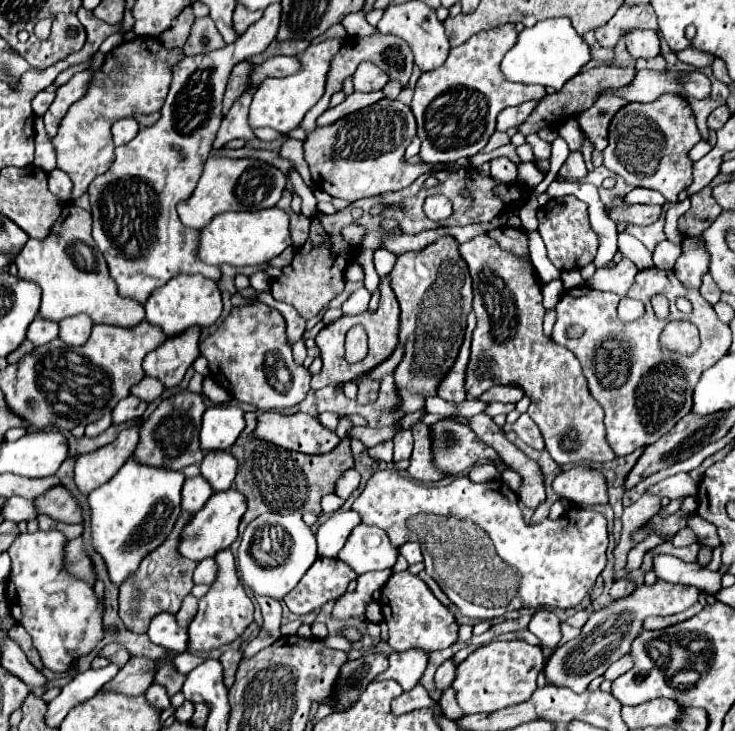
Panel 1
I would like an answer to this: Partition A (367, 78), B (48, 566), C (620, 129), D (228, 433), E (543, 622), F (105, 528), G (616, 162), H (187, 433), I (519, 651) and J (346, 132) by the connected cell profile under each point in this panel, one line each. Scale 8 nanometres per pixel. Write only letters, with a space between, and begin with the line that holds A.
A
B
C G
D
E
F
H
I
J

